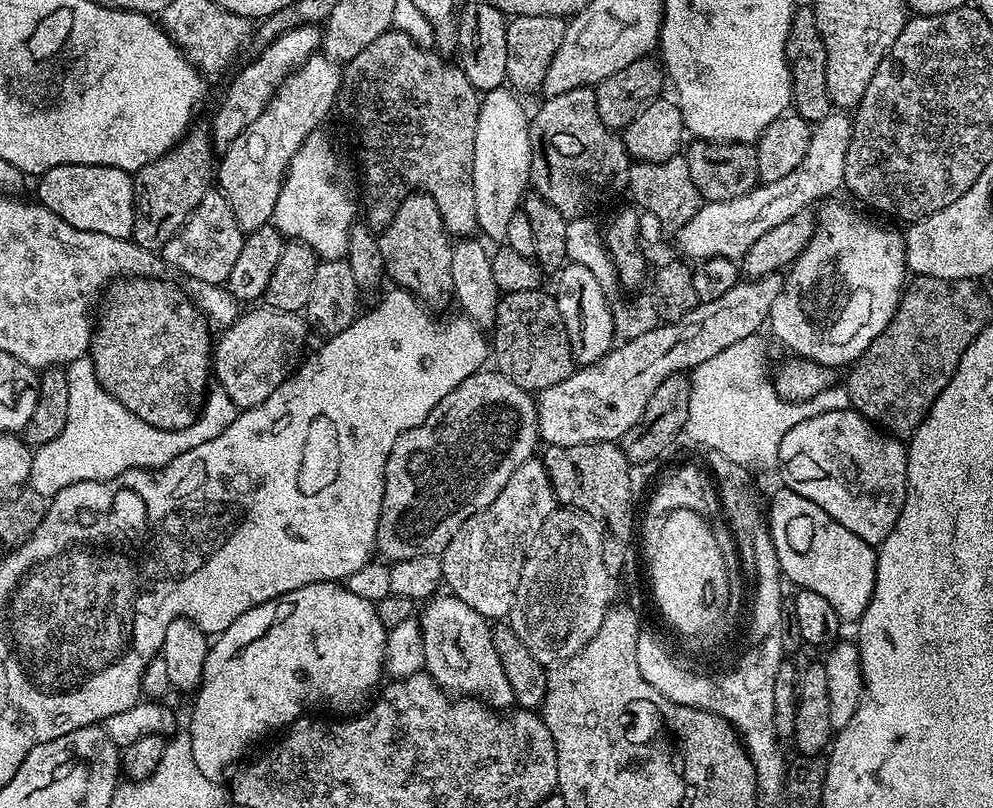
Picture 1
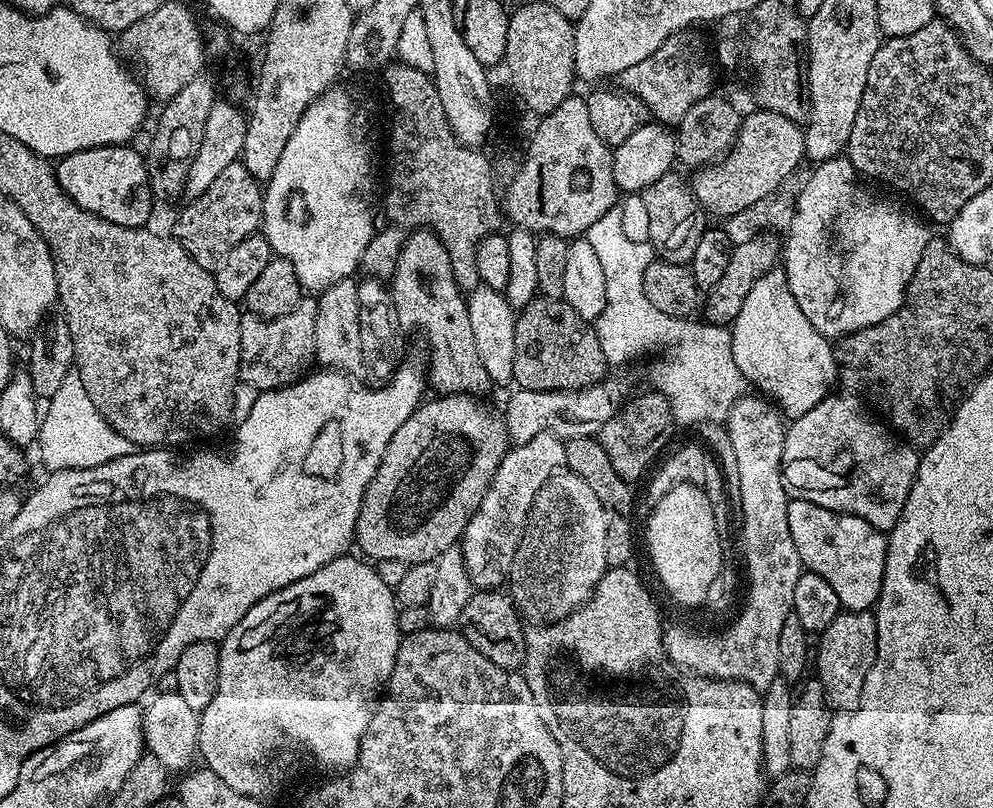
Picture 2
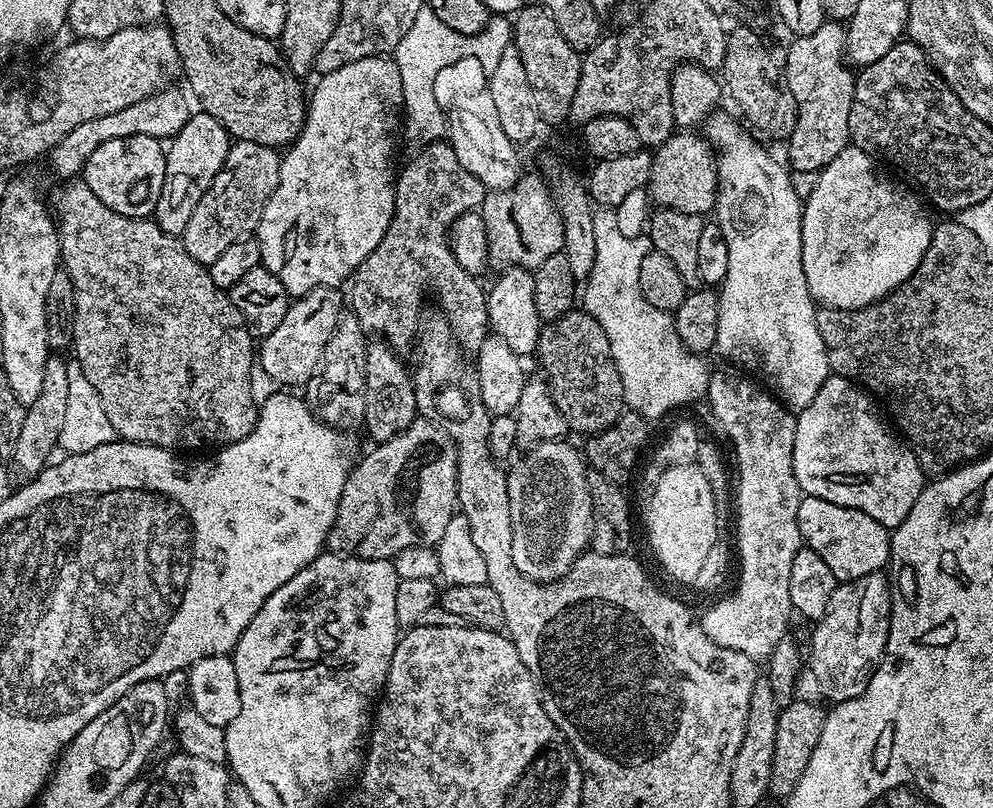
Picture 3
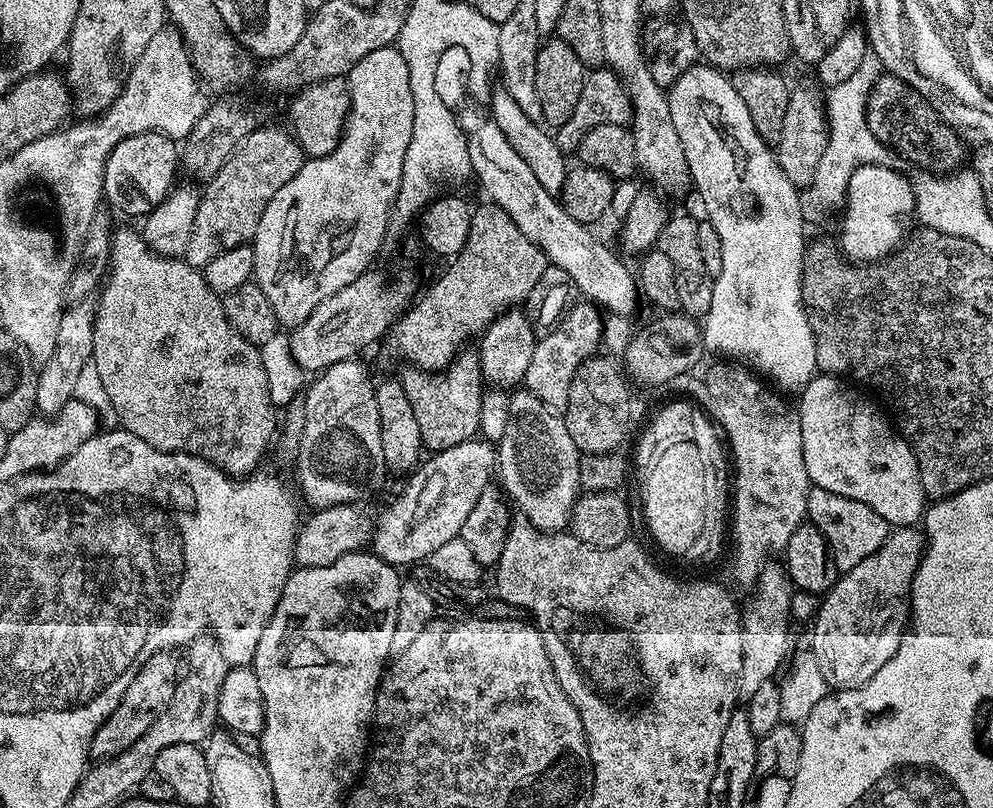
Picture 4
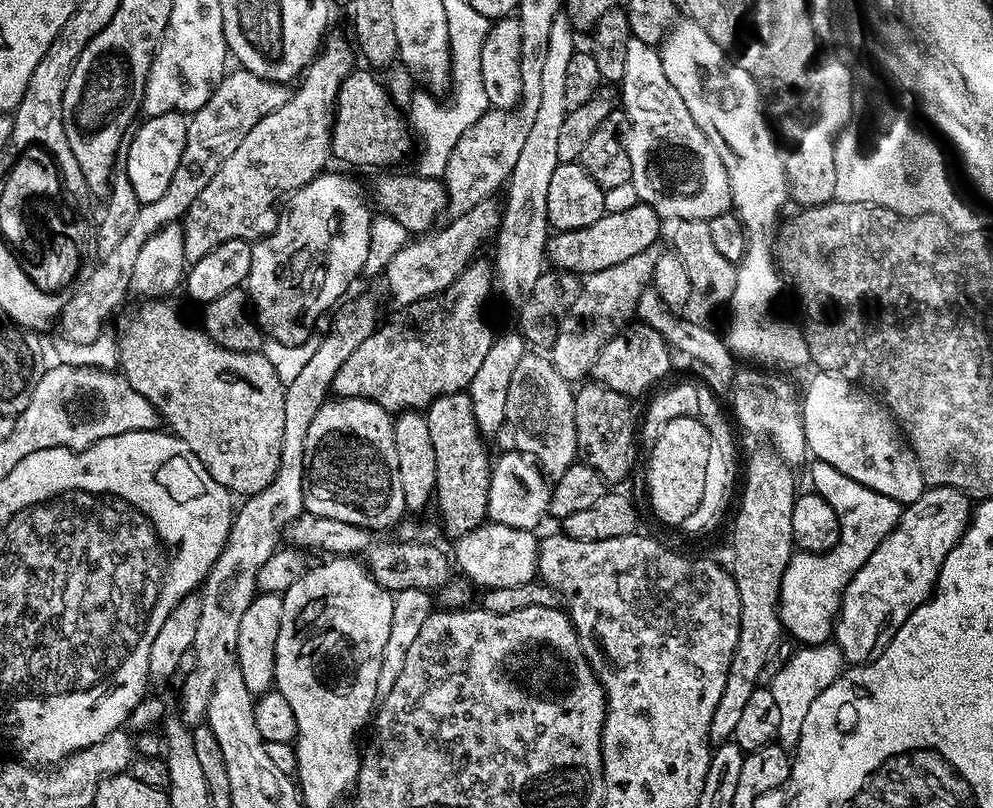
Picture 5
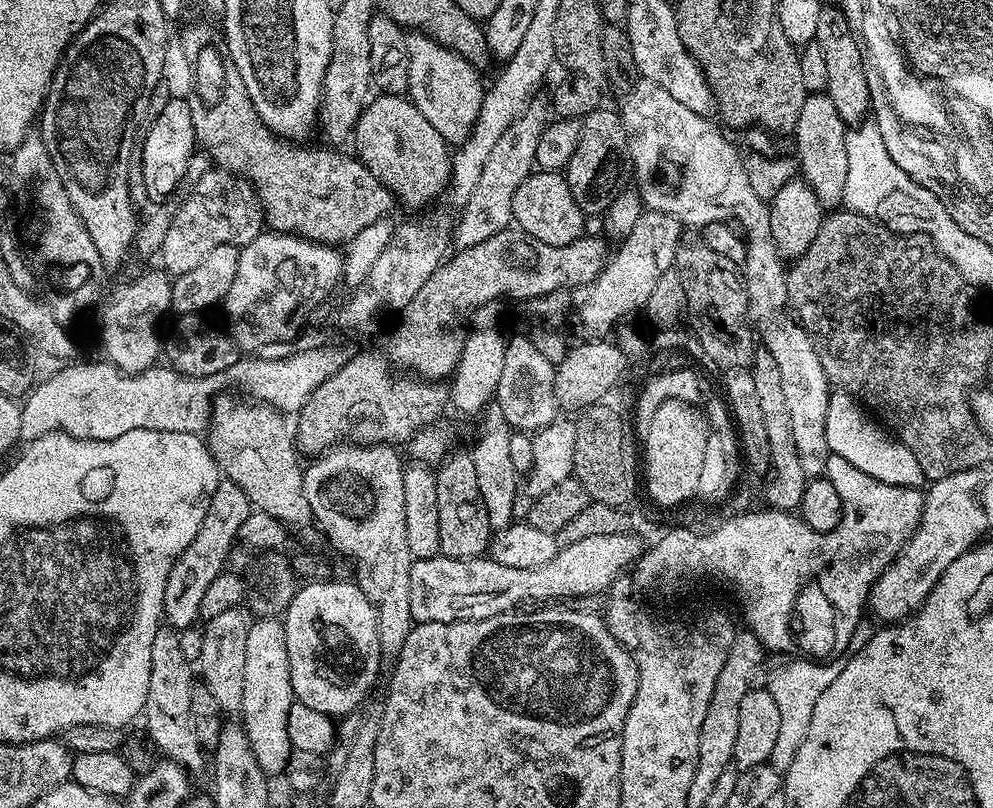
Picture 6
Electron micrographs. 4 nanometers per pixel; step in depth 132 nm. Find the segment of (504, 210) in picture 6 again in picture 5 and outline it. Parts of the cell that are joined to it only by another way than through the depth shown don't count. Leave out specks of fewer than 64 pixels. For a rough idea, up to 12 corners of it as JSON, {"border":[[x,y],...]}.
{"border":[[484,200],[382,271],[397,305],[445,292],[500,228]]}

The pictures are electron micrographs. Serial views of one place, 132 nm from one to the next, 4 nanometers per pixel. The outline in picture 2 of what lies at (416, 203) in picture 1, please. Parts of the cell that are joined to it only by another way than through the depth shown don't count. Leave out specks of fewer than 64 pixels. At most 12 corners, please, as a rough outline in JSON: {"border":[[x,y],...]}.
{"border":[[411,232],[390,278],[433,393],[487,397],[446,246]]}

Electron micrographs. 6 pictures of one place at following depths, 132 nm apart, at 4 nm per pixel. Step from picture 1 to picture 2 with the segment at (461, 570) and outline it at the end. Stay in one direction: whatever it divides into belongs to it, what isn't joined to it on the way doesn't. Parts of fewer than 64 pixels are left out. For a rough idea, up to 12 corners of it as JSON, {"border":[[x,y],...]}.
{"border":[[560,437],[509,447],[462,537],[476,590],[509,579]]}

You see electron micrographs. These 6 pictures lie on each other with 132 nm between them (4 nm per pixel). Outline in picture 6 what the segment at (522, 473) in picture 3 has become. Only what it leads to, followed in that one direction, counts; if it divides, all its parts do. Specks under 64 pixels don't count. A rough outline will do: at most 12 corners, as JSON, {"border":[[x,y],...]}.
{"border":[[522,334],[502,358],[494,403],[509,428],[558,418],[556,365]]}

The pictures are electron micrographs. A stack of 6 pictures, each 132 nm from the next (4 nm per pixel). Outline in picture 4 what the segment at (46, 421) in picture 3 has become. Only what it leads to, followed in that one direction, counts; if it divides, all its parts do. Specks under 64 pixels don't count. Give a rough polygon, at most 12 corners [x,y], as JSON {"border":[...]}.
{"border":[[93,305],[61,311],[35,411],[57,416],[92,358]]}

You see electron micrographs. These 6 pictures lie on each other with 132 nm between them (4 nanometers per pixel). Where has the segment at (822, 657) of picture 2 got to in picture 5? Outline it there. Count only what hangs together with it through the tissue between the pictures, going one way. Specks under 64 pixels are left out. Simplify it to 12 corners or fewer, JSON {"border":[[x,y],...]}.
{"border":[[928,488],[840,600],[834,643],[866,664],[933,595],[973,511]]}

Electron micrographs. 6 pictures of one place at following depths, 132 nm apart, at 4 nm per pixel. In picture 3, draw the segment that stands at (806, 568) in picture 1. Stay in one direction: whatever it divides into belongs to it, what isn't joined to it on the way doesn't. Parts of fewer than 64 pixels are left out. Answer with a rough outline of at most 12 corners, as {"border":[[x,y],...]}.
{"border":[[817,496],[798,506],[801,541],[837,582],[889,567],[889,529]]}

